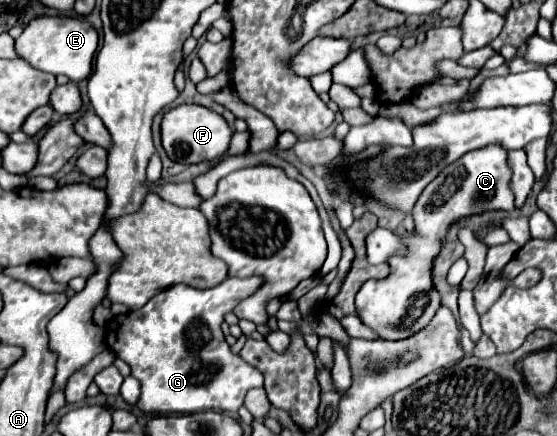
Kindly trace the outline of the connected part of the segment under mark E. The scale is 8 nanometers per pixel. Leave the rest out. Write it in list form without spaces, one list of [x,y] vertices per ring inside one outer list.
[[[40,16],[32,20],[24,28],[22,36],[16,40],[16,52],[20,58],[24,58],[34,68],[50,72],[54,76],[64,74],[72,82],[80,82],[90,76],[96,48],[98,48],[96,28],[88,20],[72,16]]]

